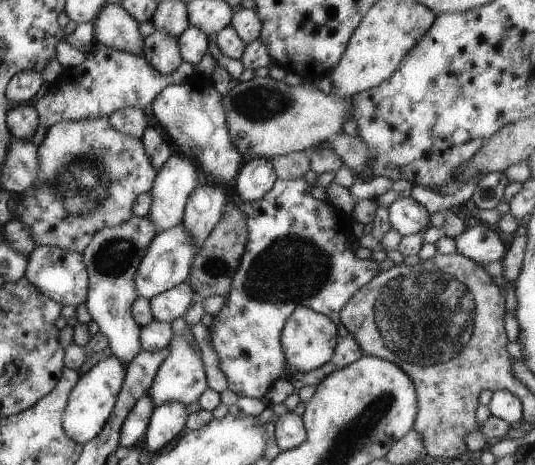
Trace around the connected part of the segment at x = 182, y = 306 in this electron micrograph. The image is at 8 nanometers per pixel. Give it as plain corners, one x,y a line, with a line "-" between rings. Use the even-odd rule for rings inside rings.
186,280
184,283
157,294
149,300
153,318
170,325
173,320
182,315
186,316
194,293
191,283

